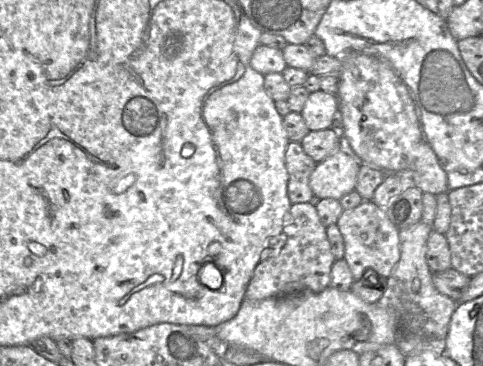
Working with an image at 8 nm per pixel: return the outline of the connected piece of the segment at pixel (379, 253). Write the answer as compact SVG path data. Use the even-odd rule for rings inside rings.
M365 200L352 209L344 209L336 222L344 238L345 255L354 280L363 278L367 270L388 278L401 257L399 229L390 221L385 209Z

